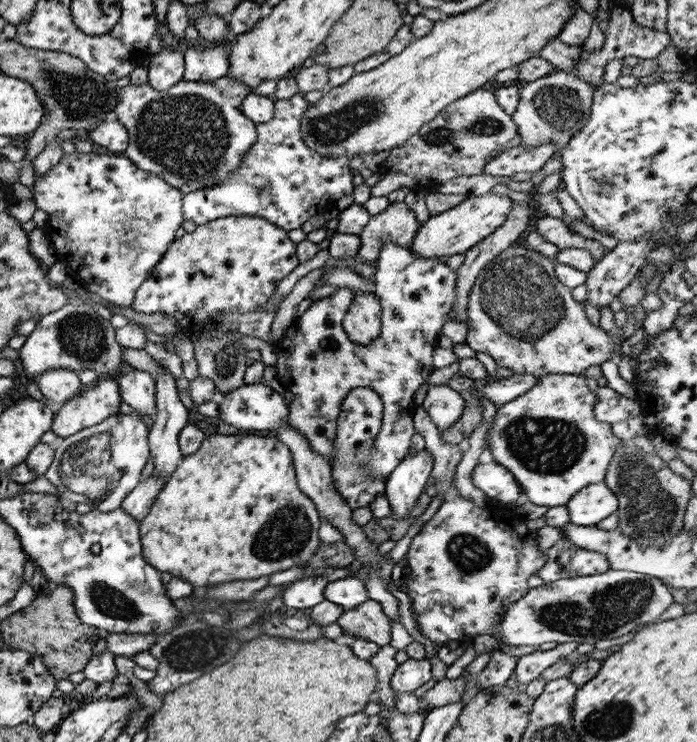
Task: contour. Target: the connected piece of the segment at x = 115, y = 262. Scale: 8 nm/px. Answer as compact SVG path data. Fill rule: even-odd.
M74 152L73 154L64 154L58 165L54 166L46 175L42 175L40 179L35 178L33 185L34 200L37 208L48 213L47 223L43 226L43 230L52 240L52 247L56 248L56 259L62 260L62 256L70 256L70 261L82 260L82 266L90 272L90 288L91 294L100 296L105 304L110 306L120 306L120 308L128 308L133 303L138 287L150 276L151 270L158 262L164 258L164 254L168 251L171 242L176 240L176 230L182 226L183 214L182 205L183 197L180 190L170 186L162 178L147 174L145 170L134 165L125 155L124 156L105 156L102 154L86 154L86 152Z

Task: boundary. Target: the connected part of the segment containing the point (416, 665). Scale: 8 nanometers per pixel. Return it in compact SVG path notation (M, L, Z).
M427 658L423 660L408 659L404 664L400 664L396 668L396 671L394 671L390 679L390 684L393 692L397 696L405 692L414 692L432 678L432 665L430 660L427 660Z

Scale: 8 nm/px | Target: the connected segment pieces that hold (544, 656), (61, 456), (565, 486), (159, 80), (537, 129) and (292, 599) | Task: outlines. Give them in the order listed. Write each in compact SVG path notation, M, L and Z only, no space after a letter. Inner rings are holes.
M566 642L550 650L534 651L532 654L520 656L520 658L517 658L515 667L516 679L520 683L528 684L538 678L546 668L558 662L559 659L564 659L567 655L575 655L575 648L576 644L574 642Z
M138 413L108 415L101 423L76 431L54 445L55 455L45 477L59 490L58 495L72 502L89 504L94 509L110 512L121 506L124 497L136 488L140 474L151 457L149 430Z
M549 374L541 376L539 381L536 382L530 390L527 390L524 394L521 394L521 396L518 396L518 398L512 400L512 402L508 402L497 407L495 414L497 417L487 432L487 446L485 448L488 448L488 452L492 454L494 462L504 466L504 468L507 468L511 472L511 475L518 481L521 488L521 494L525 500L530 500L532 504L538 504L538 506L564 506L579 490L586 488L588 485L602 482L604 480L609 462L615 456L615 450L620 445L626 445L626 441L620 440L614 436L611 424L597 421L594 415L595 403L595 394L589 389L589 386L587 385L587 377L584 374Z
M178 48L165 49L151 57L147 69L149 85L164 92L181 80L185 69L184 55Z
M560 69L544 78L527 82L519 90L519 101L511 115L518 128L518 136L522 136L522 147L540 147L552 143L556 145L556 151L562 152L566 143L588 123L594 93L594 85Z
M309 577L291 583L282 595L284 605L288 608L312 609L316 604L324 602L326 579Z

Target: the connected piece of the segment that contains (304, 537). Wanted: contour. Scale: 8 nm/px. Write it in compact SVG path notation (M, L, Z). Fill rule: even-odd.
M242 432L235 435L213 434L204 439L202 446L194 454L189 454L178 462L172 476L163 486L151 509L141 520L139 533L142 556L148 564L151 564L160 572L169 572L173 577L181 578L192 584L197 593L227 582L254 580L269 576L274 572L288 570L288 568L292 569L312 558L312 555L317 552L321 540L319 537L321 522L318 512L314 501L299 489L291 450L283 442L280 442L277 438L260 437Z

